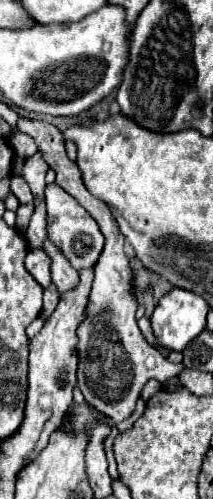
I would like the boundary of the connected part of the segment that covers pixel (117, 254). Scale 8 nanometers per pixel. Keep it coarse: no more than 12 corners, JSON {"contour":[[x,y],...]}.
{"contour":[[20,119],[56,183],[106,237],[78,329],[78,387],[114,423],[184,365],[134,319],[130,259],[106,203],[46,121]]}

